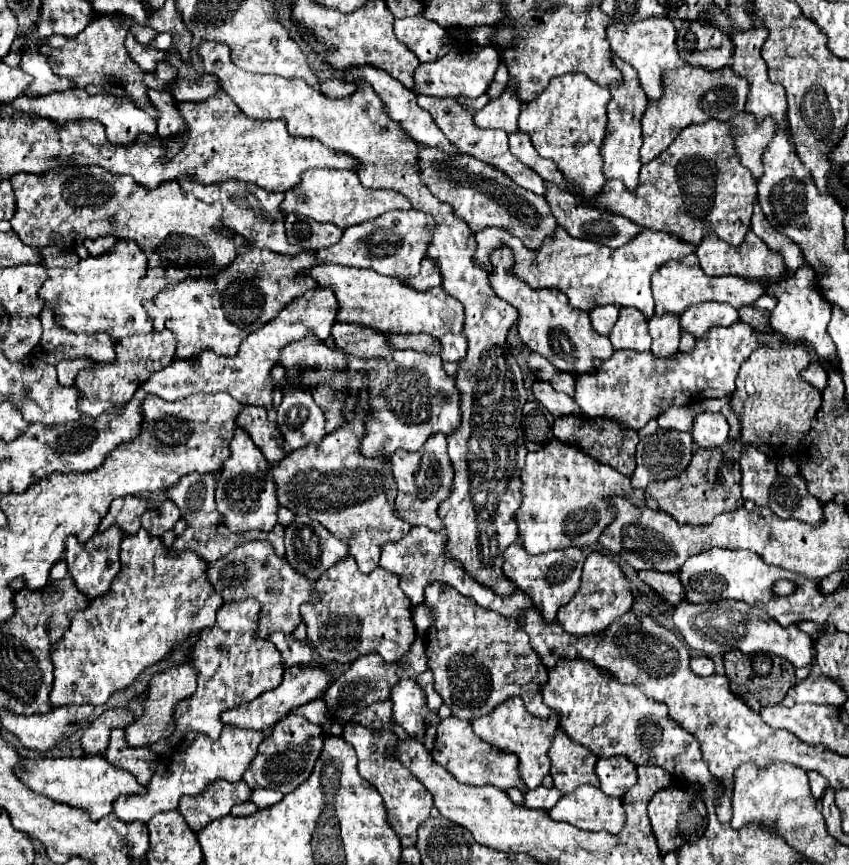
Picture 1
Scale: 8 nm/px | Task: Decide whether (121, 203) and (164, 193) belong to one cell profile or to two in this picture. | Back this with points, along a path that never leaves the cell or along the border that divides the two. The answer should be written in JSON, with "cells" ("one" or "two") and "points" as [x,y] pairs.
{"cells":"one","points":[[126,204]]}

